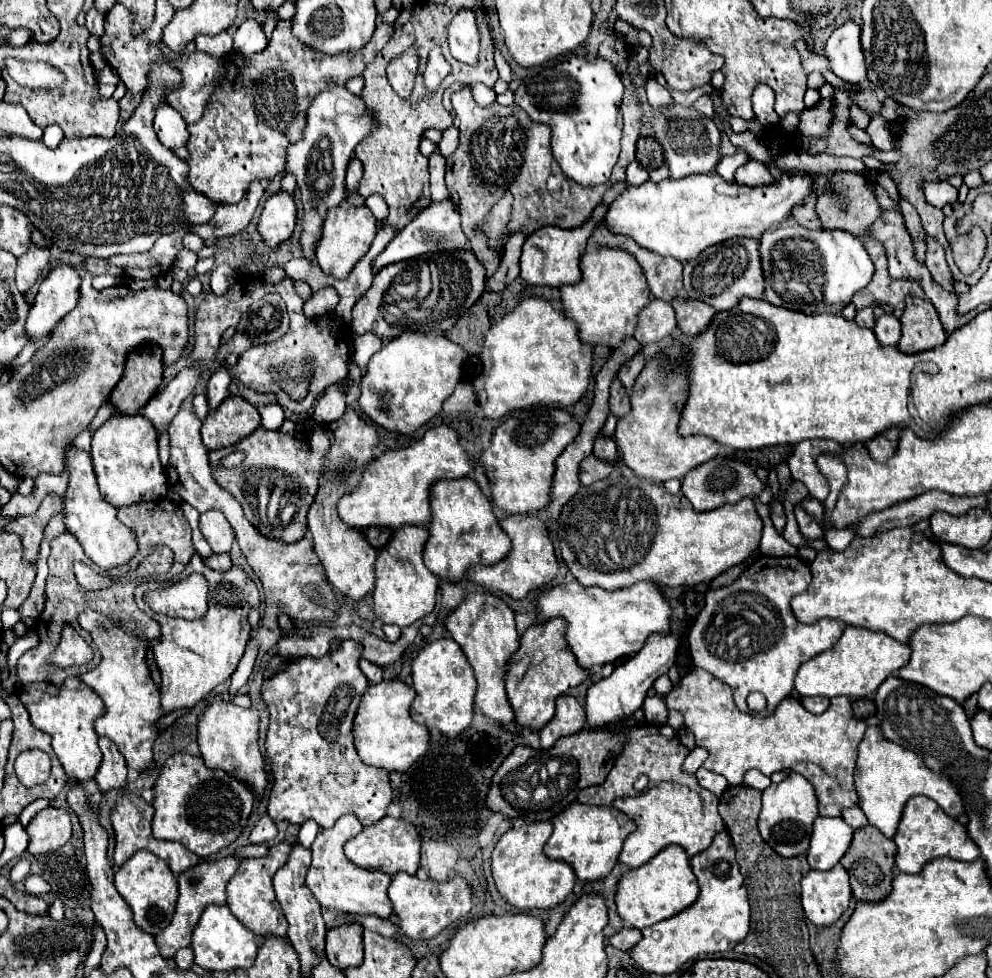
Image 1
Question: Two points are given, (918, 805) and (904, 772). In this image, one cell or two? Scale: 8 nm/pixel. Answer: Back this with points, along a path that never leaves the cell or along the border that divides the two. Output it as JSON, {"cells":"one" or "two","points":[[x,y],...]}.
{"cells":"two","points":[[893,839],[901,821],[903,808],[913,796],[927,795],[931,797],[949,816],[956,818]]}

